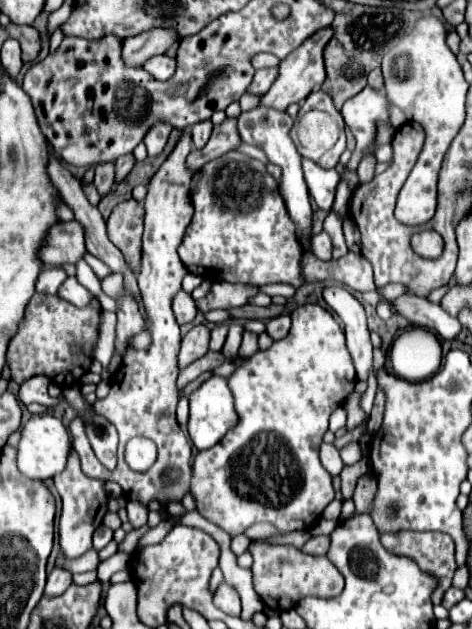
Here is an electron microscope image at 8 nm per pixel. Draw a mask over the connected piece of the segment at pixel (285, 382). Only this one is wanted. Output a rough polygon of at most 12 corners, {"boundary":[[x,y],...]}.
{"boundary":[[300,305],[226,377],[238,423],[190,493],[232,537],[304,531],[354,391],[344,331]]}

